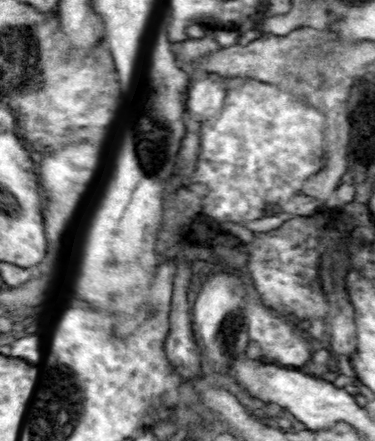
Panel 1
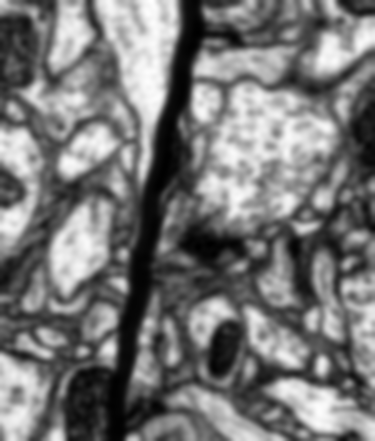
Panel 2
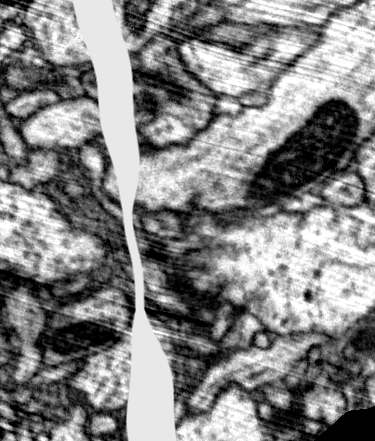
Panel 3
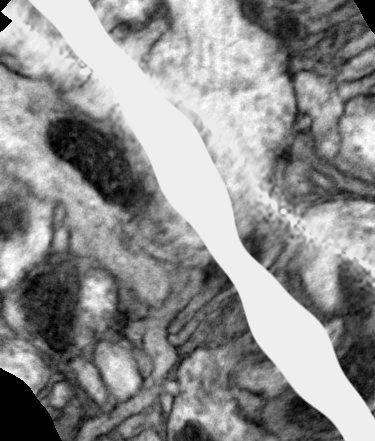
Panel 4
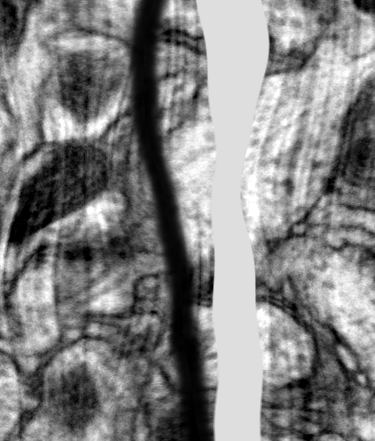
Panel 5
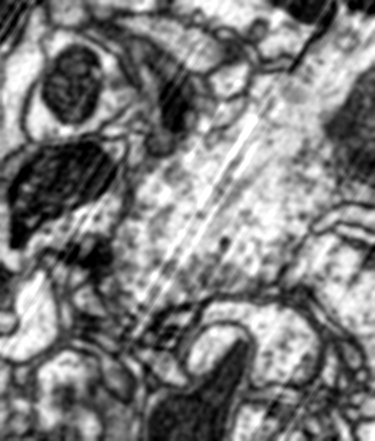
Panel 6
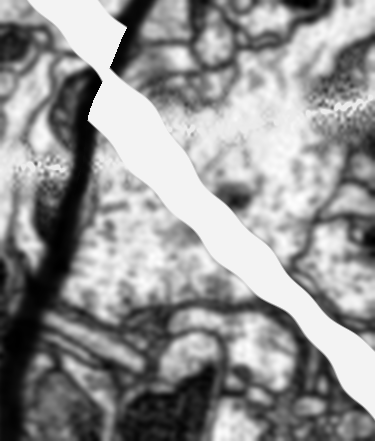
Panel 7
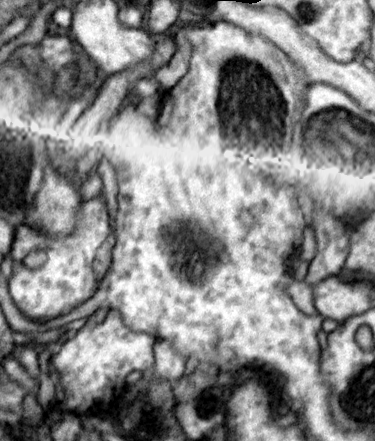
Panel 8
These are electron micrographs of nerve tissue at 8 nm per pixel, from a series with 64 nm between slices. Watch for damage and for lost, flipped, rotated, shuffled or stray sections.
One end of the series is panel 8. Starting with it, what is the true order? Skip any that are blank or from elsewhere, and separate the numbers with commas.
8, 7, 6, 5, 4, 3, 2, 1

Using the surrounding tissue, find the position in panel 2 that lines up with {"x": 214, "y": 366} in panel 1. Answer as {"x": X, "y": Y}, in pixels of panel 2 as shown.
{"x": 209, "y": 371}

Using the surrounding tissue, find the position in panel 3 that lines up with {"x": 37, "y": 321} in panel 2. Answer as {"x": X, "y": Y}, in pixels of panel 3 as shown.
{"x": 0, "y": 125}

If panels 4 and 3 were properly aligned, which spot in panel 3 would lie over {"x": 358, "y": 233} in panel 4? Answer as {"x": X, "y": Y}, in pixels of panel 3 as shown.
{"x": 103, "y": 371}

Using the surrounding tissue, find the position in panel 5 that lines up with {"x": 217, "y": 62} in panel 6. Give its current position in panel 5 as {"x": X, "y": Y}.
{"x": 166, "y": 64}

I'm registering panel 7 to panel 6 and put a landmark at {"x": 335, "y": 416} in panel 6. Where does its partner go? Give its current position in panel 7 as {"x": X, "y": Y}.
{"x": 315, "y": 429}

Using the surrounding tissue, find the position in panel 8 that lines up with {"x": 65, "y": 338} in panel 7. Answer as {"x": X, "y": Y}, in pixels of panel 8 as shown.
{"x": 83, "y": 111}

